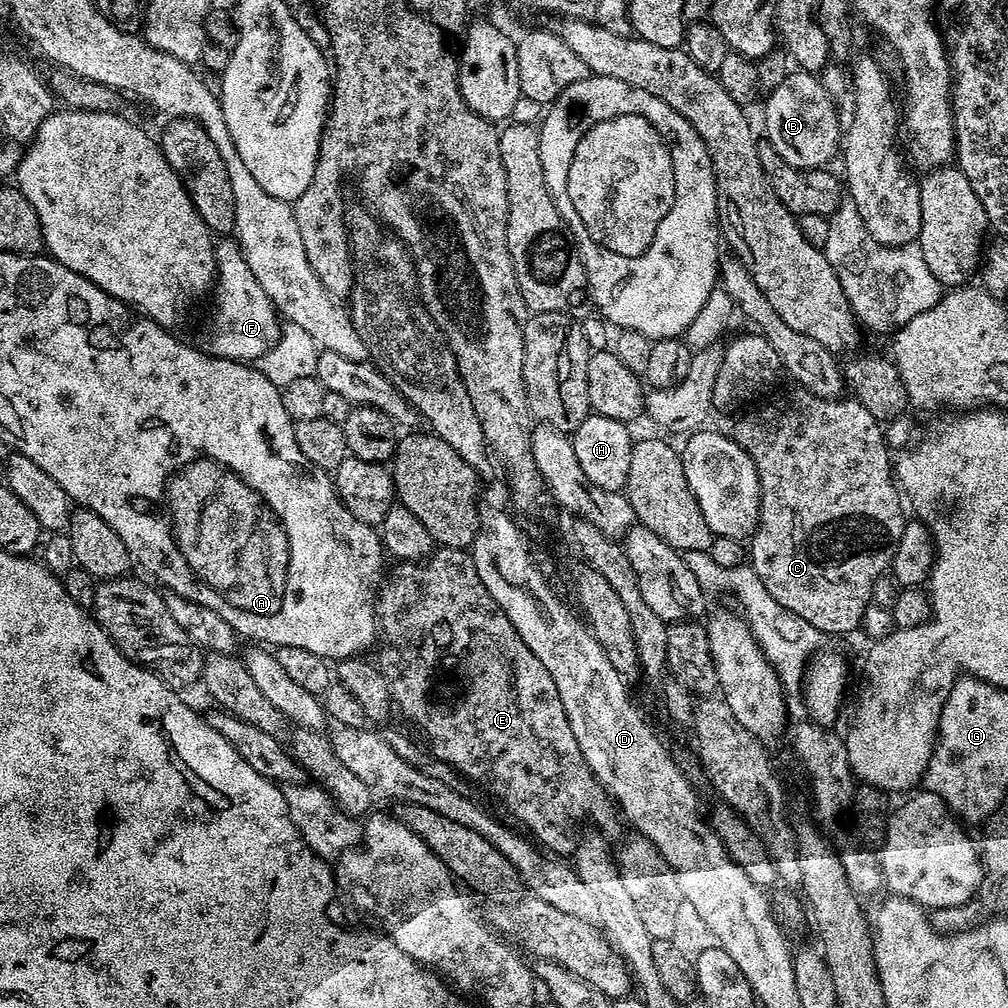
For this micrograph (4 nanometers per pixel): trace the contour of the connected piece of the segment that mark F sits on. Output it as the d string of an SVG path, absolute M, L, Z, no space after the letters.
M232 238L215 245L216 278L214 297L216 296L216 313L212 316L212 325L208 328L207 351L224 360L255 362L274 342L278 342L282 317L270 302L266 290L258 286L258 278L244 257L244 249Z

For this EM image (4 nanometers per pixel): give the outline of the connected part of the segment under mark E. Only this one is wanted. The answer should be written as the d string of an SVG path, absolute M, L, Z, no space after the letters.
M440 546L427 560L400 562L395 566L397 568L392 573L390 573L391 571L387 573L378 593L378 628L382 633L382 640L388 643L380 652L378 667L388 680L398 712L401 712L425 736L423 739L426 741L428 751L438 758L442 758L442 762L446 762L464 773L469 781L477 780L478 783L485 784L504 803L505 810L517 820L515 823L517 825L525 824L528 827L527 835L537 845L547 849L549 853L564 854L560 852L566 851L568 847L569 851L573 847L572 827L575 826L576 820L593 820L596 824L604 824L607 820L618 816L618 808L612 796L603 788L582 756L578 739L571 730L570 719L567 718L566 710L563 709L562 699L559 698L558 688L554 684L550 672L534 656L529 646L519 636L518 630L514 628L509 618L499 608L498 603L490 596L490 591L486 590L486 586L482 584L482 579L478 576L471 555L462 548Z

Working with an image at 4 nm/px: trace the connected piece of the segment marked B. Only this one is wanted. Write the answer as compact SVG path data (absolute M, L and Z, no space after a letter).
M799 70L789 71L788 77L778 86L778 90L767 93L768 105L764 108L764 128L766 139L772 143L774 150L782 154L786 162L795 168L822 168L831 165L831 160L837 159L842 148L842 122L836 113L837 101L823 89L822 82L813 73Z

